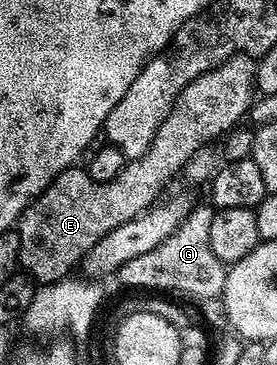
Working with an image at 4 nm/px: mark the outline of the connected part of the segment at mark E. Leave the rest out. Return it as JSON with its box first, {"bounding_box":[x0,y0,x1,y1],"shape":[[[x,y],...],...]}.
{"bounding_box":[16,52,256,285],"shape":[[[236,52],[222,61],[214,69],[208,69],[200,74],[194,81],[181,86],[181,90],[174,99],[174,105],[170,113],[160,123],[156,130],[152,143],[144,155],[127,160],[124,171],[116,175],[116,179],[97,181],[90,177],[85,168],[71,167],[63,171],[50,186],[41,193],[37,199],[22,212],[16,222],[16,228],[20,235],[19,266],[24,270],[25,276],[43,285],[52,284],[62,278],[69,278],[72,271],[70,268],[77,266],[86,252],[108,231],[116,231],[120,223],[128,223],[136,219],[140,214],[151,208],[157,202],[162,188],[173,179],[177,173],[181,174],[192,158],[199,156],[200,151],[209,141],[221,138],[239,124],[238,121],[245,113],[251,112],[256,101],[256,86],[254,84],[255,58],[248,54]]]}

